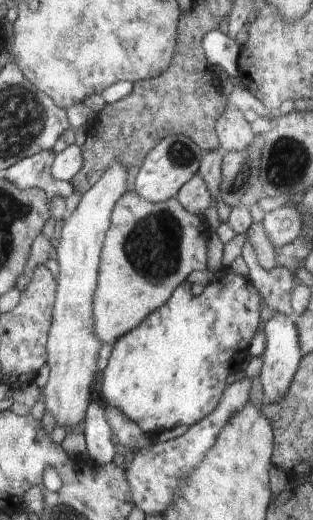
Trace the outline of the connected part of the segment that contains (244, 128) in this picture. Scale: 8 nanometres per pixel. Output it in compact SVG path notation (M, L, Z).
M225 108L216 120L216 136L220 149L225 153L242 152L254 144L255 130L258 126L252 125L244 118L242 110Z

